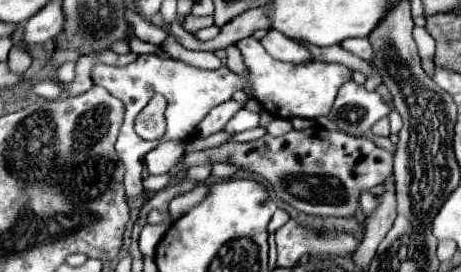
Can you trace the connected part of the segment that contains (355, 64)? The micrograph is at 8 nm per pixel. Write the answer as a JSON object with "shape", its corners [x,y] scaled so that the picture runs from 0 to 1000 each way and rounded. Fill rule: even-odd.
{"shape":[[[662,165],[679,210],[679,224],[705,224],[705,232],[740,232],[748,246],[757,246],[761,261],[783,261],[796,283],[805,276],[809,246],[796,224],[783,224],[779,210],[770,210],[766,195],[748,188],[740,165],[718,165],[705,180],[688,180],[688,165]]]}

